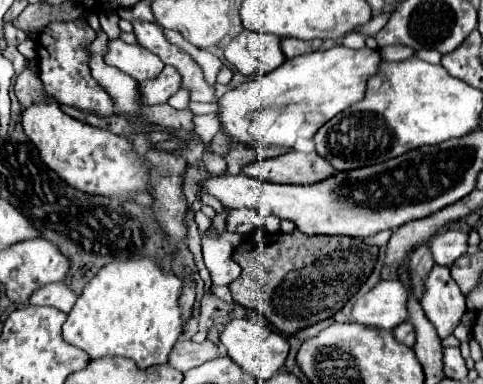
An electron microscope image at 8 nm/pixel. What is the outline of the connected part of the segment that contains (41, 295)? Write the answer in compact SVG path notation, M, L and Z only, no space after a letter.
M63 282L59 284L47 284L43 288L39 288L33 296L31 296L31 304L37 306L51 306L57 308L61 312L69 312L73 308L73 304L77 302L77 294Z

